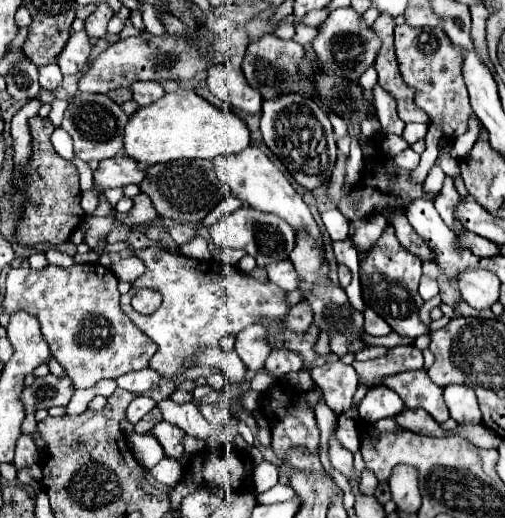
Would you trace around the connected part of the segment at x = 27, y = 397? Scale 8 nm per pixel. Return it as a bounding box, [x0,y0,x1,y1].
[21,375,73,457]

